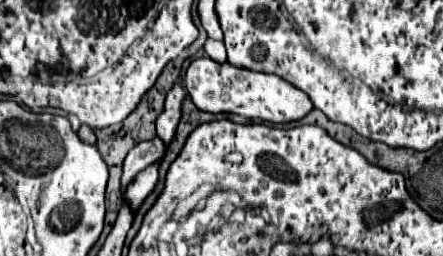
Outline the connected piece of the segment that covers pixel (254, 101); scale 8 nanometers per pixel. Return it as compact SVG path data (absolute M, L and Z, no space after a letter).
M209 57L193 59L185 73L185 89L199 111L207 113L233 113L245 119L261 119L271 123L291 123L303 119L313 103L305 91L293 87L277 75L267 75L231 63L215 63Z

